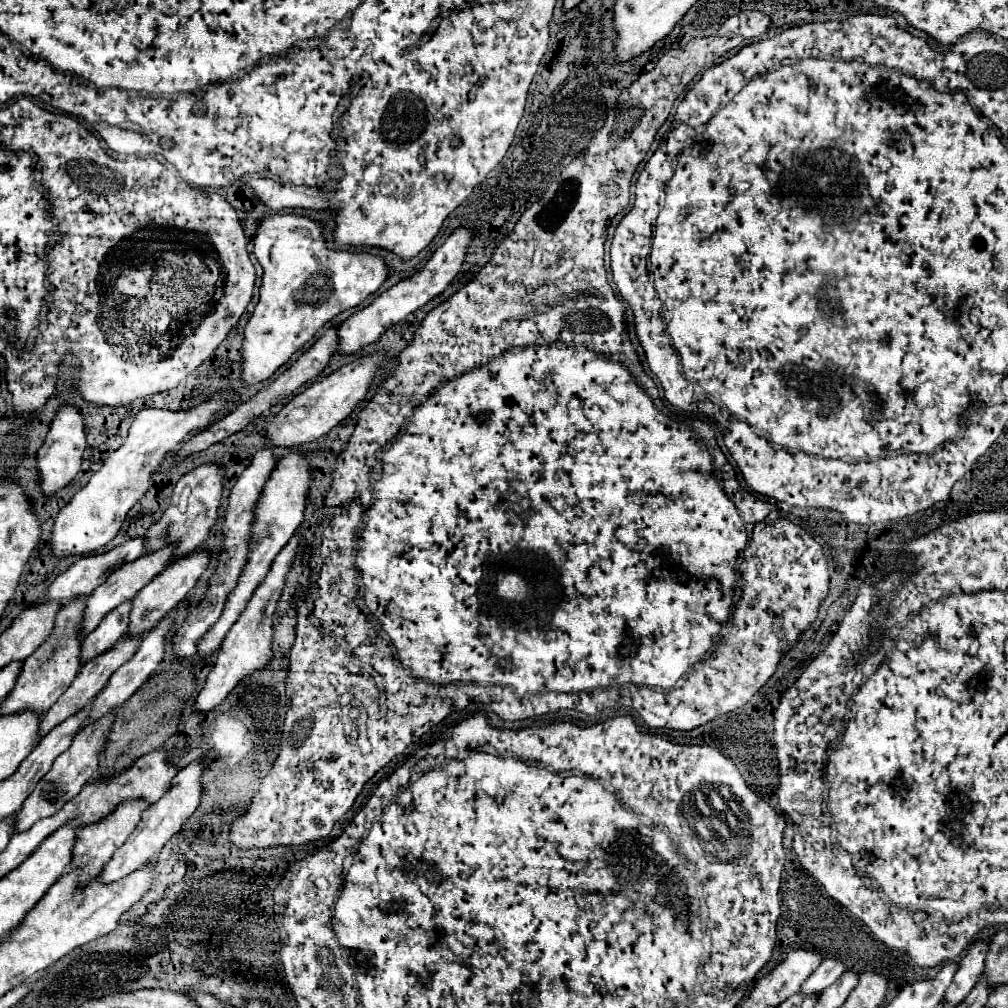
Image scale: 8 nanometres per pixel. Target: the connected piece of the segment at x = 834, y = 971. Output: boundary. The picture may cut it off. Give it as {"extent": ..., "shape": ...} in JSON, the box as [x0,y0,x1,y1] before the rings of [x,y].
{"extent":[800,959,844,995],"shape":[[[824,959],[820,963],[820,967],[802,983],[800,987],[800,995],[820,995],[826,987],[830,987],[842,973],[844,973],[844,963],[836,961],[836,959]]]}

